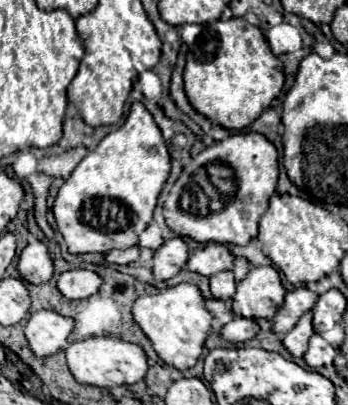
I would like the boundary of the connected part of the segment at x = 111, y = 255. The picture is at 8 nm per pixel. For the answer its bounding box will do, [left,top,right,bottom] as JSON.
[105,247,139,265]

